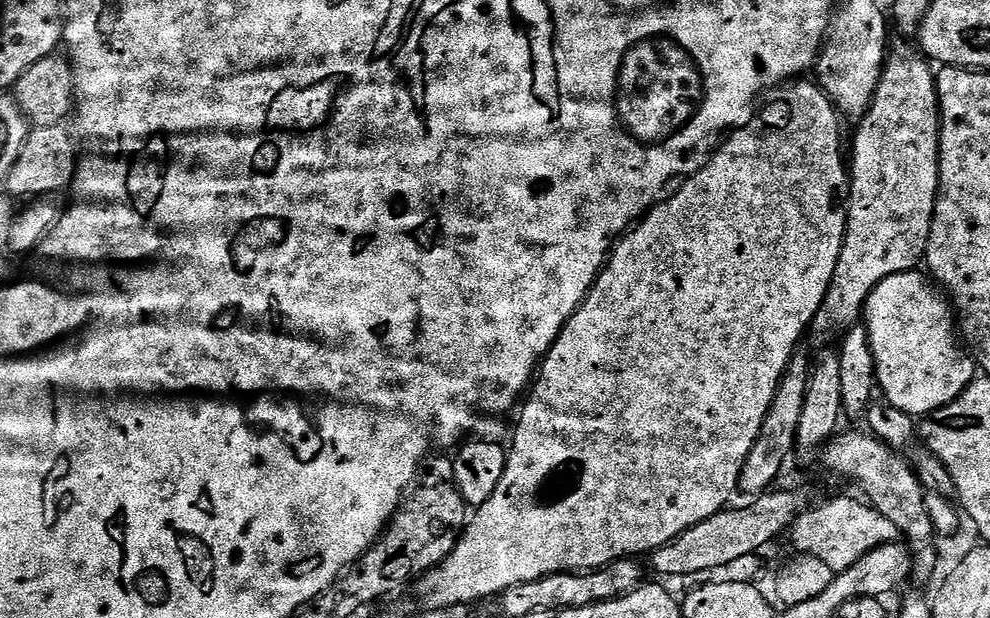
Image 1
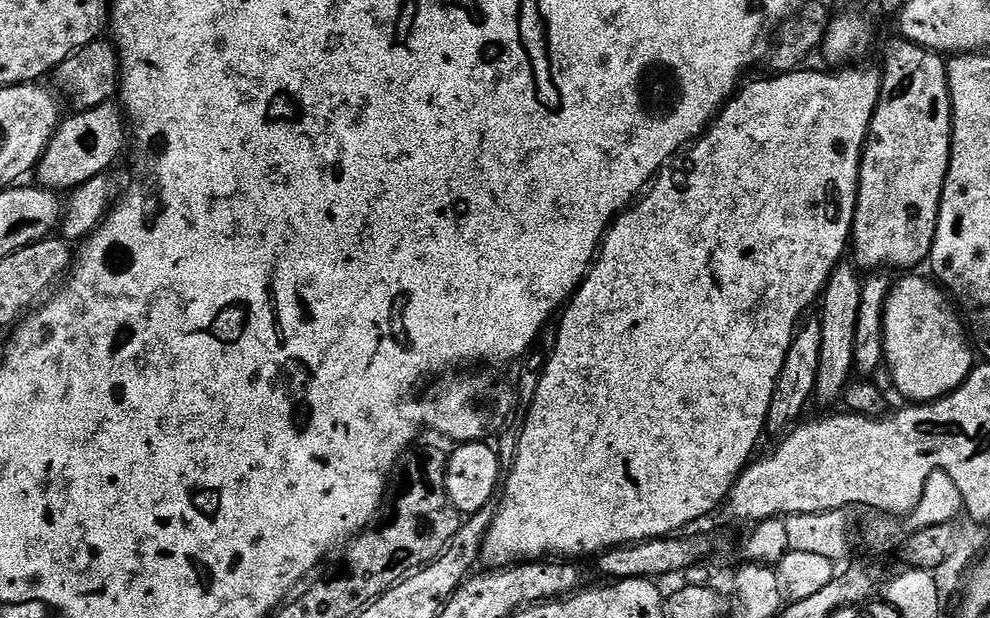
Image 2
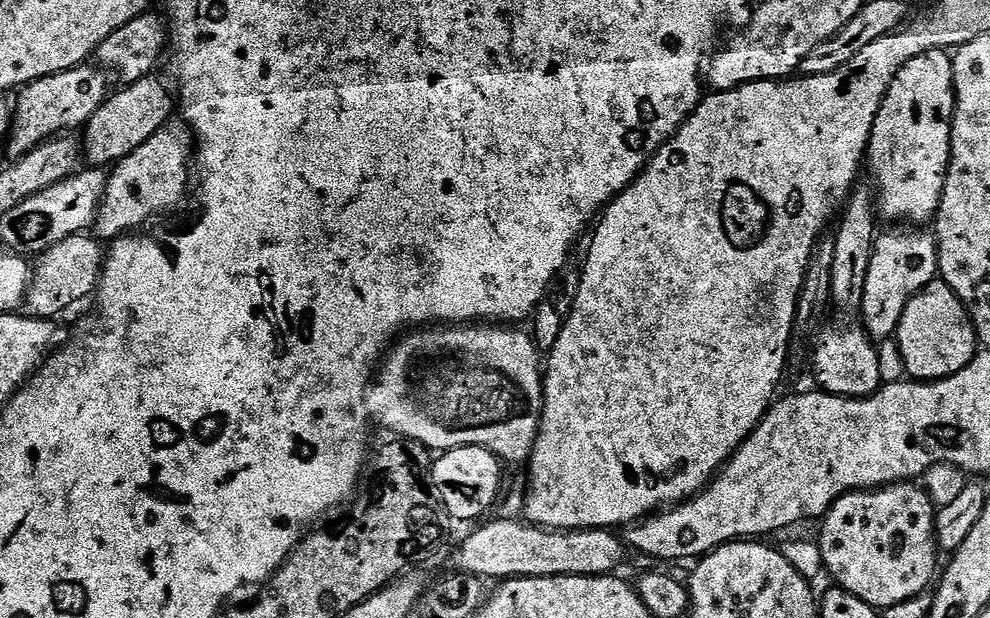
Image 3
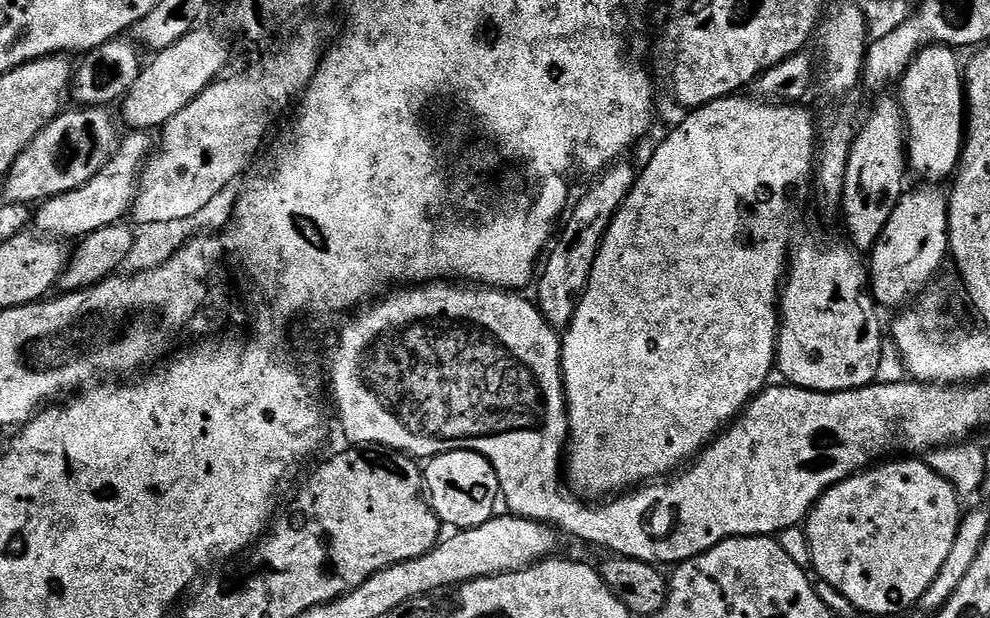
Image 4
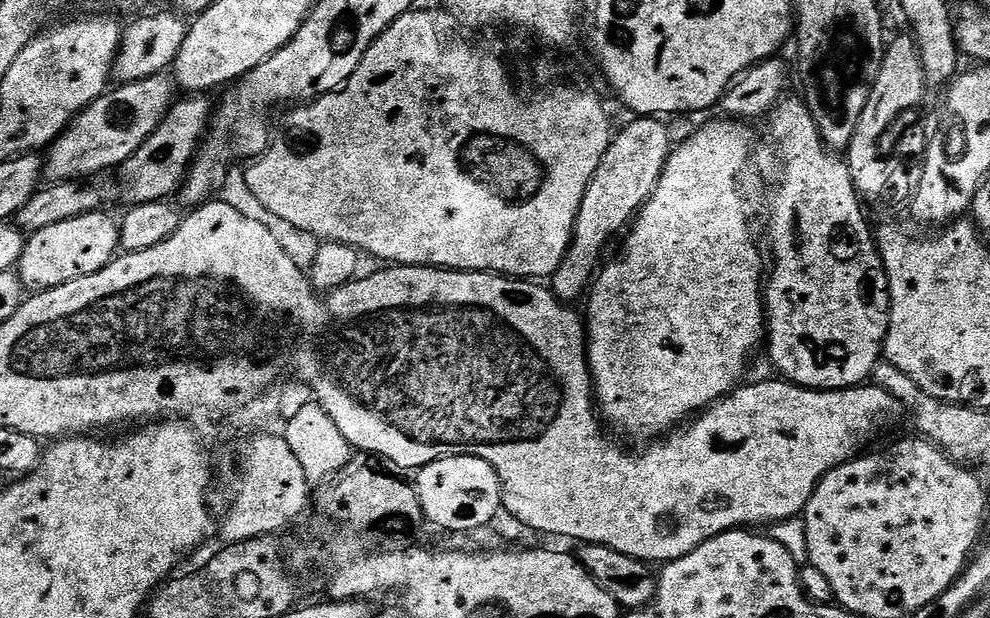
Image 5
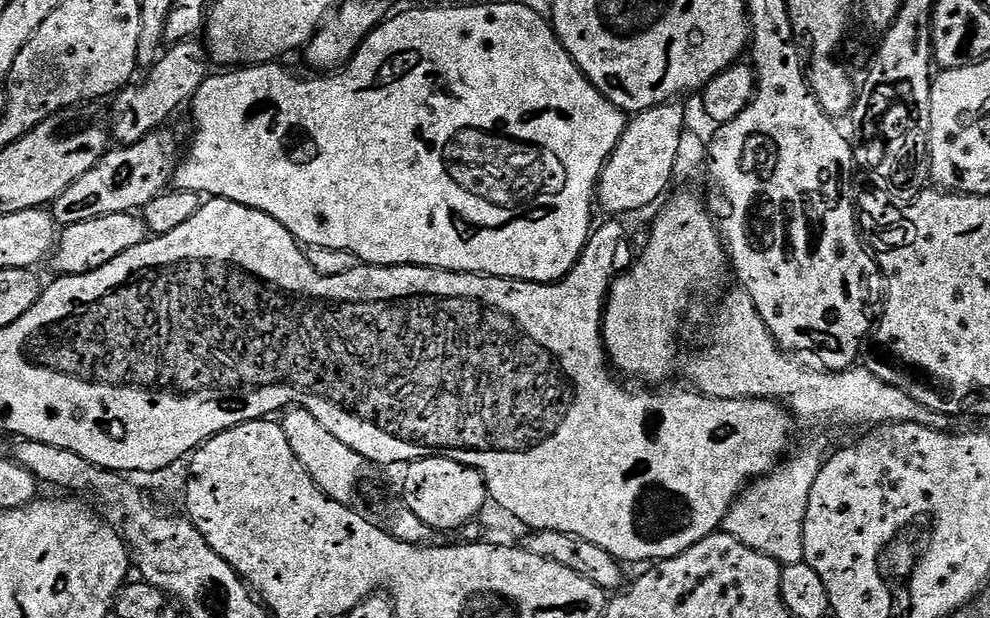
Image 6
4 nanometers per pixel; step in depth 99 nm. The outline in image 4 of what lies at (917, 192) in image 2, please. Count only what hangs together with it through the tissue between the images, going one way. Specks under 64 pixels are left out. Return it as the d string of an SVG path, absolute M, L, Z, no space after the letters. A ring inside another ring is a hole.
M934 44L930 48L924 48L914 59L912 64L904 71L899 81L900 96L898 103L904 112L906 125L906 155L909 169L914 173L921 172L929 176L929 181L944 182L944 180L957 171L960 157L964 151L964 138L966 135L966 89L964 87L964 72L962 60L958 57L957 49L949 48L942 44Z

